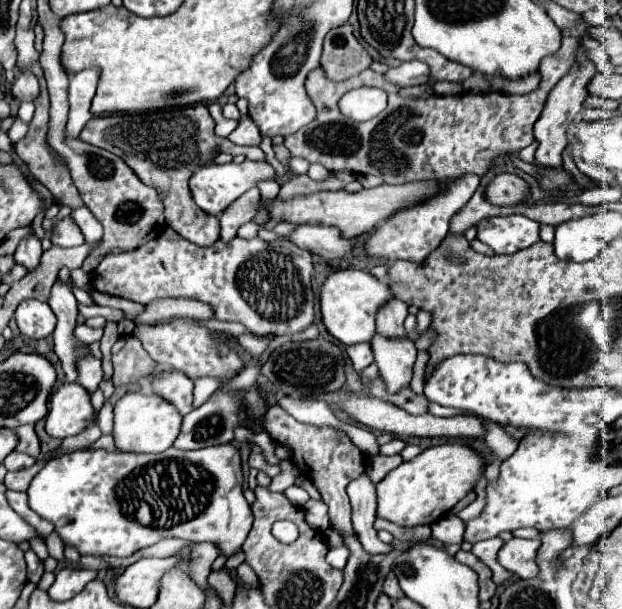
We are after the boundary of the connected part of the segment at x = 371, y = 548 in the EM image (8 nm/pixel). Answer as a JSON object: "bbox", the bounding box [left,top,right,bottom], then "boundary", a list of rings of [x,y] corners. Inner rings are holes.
{"bbox":[347,473,393,553],"boundary":[[[363,473],[355,481],[349,483],[347,495],[353,505],[353,529],[367,553],[387,553],[393,547],[379,541],[377,531],[373,529],[375,509],[377,509],[377,493],[371,479]]]}

